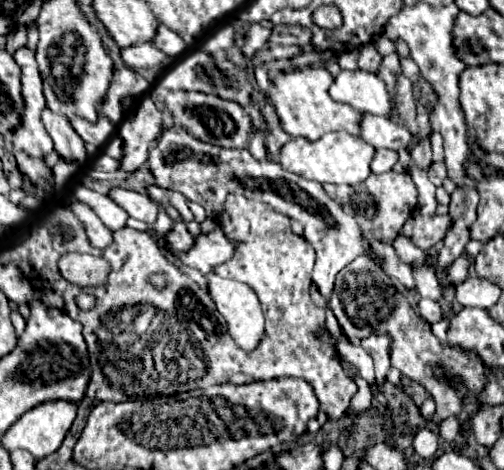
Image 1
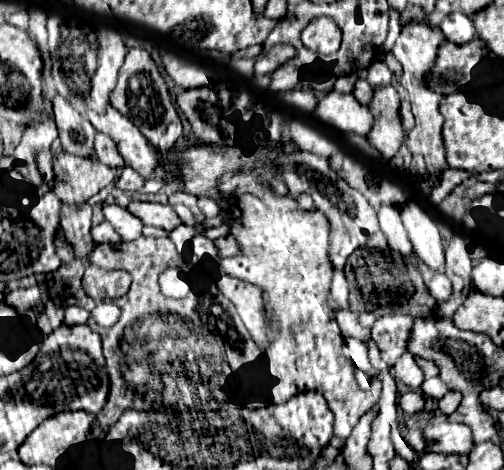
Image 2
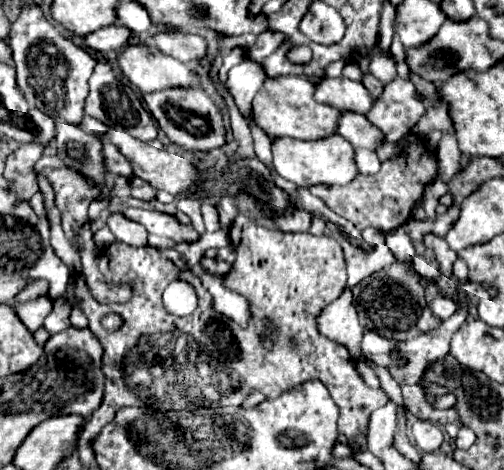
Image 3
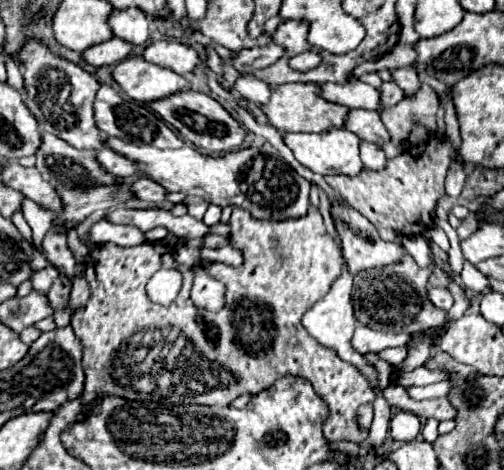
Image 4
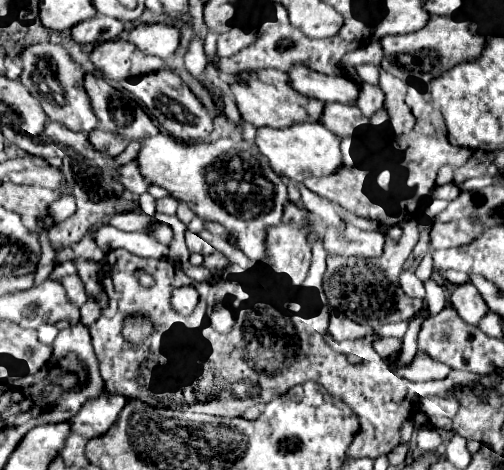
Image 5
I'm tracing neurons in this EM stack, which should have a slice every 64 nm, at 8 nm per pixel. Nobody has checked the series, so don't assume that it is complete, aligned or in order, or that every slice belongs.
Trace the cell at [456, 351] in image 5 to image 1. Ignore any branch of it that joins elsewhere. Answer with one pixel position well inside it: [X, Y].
[471, 330]

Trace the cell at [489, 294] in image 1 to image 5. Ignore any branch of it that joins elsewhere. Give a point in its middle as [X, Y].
[471, 306]

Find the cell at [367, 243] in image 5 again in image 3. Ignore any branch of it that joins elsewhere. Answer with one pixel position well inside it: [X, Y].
[366, 251]

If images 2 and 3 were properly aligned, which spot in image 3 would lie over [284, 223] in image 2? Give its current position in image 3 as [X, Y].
[297, 255]

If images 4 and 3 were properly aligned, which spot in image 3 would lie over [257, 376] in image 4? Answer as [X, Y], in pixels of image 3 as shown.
[270, 380]

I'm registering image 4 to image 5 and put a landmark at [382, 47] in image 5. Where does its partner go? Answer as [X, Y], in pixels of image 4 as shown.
[406, 51]

